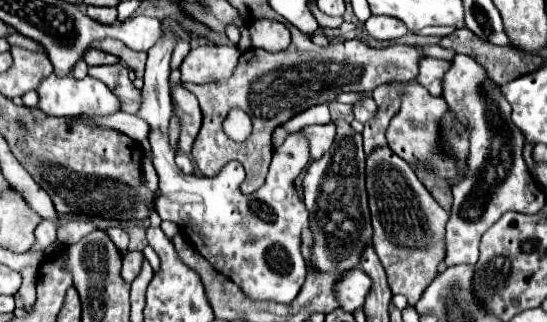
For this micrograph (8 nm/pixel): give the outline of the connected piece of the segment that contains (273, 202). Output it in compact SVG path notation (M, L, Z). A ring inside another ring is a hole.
M163 28L163 36L149 50L141 110L137 112L137 116L141 116L141 120L145 120L153 130L153 134L149 134L149 142L161 192L155 202L155 210L161 220L175 222L197 252L209 260L219 274L231 278L249 298L291 304L305 282L305 260L299 246L301 230L309 224L309 214L295 192L295 178L309 162L307 142L299 132L289 134L273 153L265 184L253 194L243 194L239 190L243 182L243 166L239 162L229 162L217 178L185 176L177 168L173 160L175 150L169 144L169 122L173 116L169 64L175 44L175 32Z

